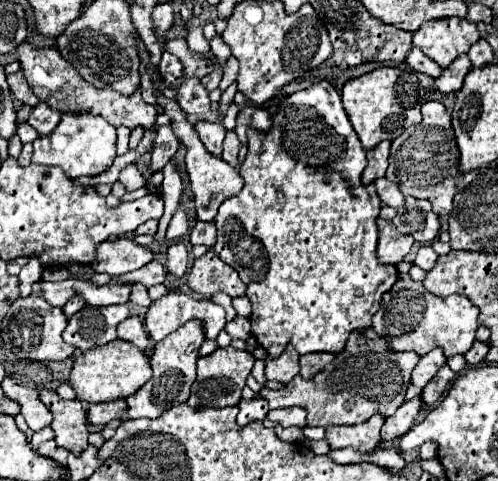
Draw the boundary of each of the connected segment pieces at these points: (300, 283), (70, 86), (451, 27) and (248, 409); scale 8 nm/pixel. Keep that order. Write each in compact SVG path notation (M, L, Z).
M328 80L282 96L268 132L248 128L248 154L240 166L244 188L240 194L226 198L214 218L218 228L214 252L248 284L252 334L270 354L266 356L268 380L286 384L298 374L298 356L292 356L286 344L292 344L298 354L340 352L352 330L370 326L382 294L396 282L396 266L380 264L376 258L376 218L382 202L374 186L360 182L364 166L366 150L350 126L340 92Z
M24 42L20 48L16 48L18 62L22 66L24 78L28 80L34 94L40 98L40 102L46 102L54 110L60 112L80 112L90 110L92 114L100 114L106 118L112 126L128 126L136 128L138 124L144 128L152 128L156 122L156 110L150 104L144 104L140 90L132 96L122 96L112 90L96 90L96 86L88 86L80 74L76 74L74 66L68 66L68 62L58 54L56 48L38 48L32 42Z
M440 18L424 22L420 30L414 32L414 44L424 50L440 68L448 68L452 60L470 50L470 46L480 38L476 24L464 18Z
M248 386L242 390L242 400L238 404L240 414L238 414L238 422L240 424L248 424L254 420L264 420L268 408L268 402L264 402L264 398L260 398L260 394L256 394L254 390L250 390Z

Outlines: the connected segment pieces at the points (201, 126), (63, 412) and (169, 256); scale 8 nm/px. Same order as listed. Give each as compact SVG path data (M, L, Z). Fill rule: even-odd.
M198 120L194 124L194 130L198 132L202 144L206 146L206 150L210 154L216 154L216 156L222 154L222 140L224 140L224 134L226 134L224 124L210 124L210 122Z
M40 390L40 400L52 412L52 430L58 446L70 452L80 452L88 446L86 412L78 400L62 400L54 390Z
M170 246L166 252L166 266L168 272L174 276L184 276L188 270L188 252L184 246Z

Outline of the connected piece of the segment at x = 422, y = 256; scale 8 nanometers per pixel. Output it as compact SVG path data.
M426 244L426 246L420 246L420 248L418 248L414 264L420 266L422 270L432 270L434 264L436 264L436 258L438 258L438 254L432 250L430 244Z

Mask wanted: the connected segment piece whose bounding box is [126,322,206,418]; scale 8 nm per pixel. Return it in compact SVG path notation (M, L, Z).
M186 322L176 332L172 332L168 338L164 338L160 344L154 346L154 354L150 358L154 376L136 394L126 398L128 418L158 418L164 410L188 400L190 386L196 378L198 350L204 340L206 340L204 326L200 326L200 322Z

